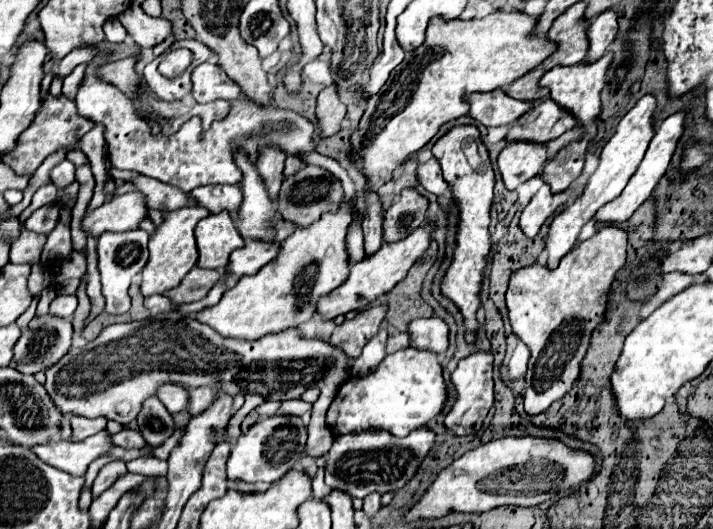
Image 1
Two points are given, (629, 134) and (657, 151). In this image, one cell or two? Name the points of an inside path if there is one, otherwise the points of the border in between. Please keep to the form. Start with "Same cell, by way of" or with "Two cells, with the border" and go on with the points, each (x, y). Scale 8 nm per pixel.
Two cells, with the border (599, 209), (622, 194), (626, 184), (636, 173), (640, 162), (644, 159), (646, 150), (648, 150), (648, 146), (655, 136), (655, 129)

